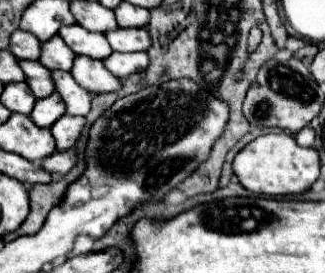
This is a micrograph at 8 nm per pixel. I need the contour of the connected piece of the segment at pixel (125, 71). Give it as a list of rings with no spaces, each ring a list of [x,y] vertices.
[[[112,53],[110,59],[104,59],[106,69],[112,75],[118,75],[120,79],[126,79],[134,73],[140,73],[148,67],[148,53],[134,53],[134,55],[122,55],[122,53]]]

